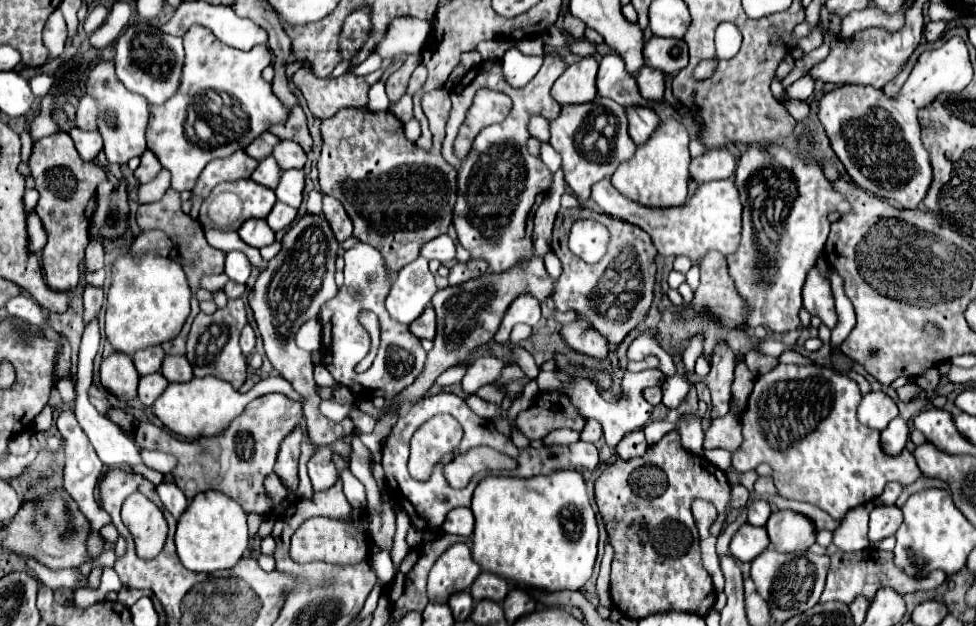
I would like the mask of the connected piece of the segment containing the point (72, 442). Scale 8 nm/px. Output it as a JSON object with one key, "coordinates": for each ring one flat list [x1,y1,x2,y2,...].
{"coordinates":[[63,410,57,416,57,430,63,436,63,450,65,450,65,490,69,492,69,496,79,504,79,510,85,514,85,518,91,524,91,532,89,532,89,540,87,540,87,556,91,560,99,558,105,550,105,538,99,534,99,530,109,524,109,516,103,512,103,509,94,498,95,486,103,474,103,464,97,458,93,446,89,444,89,438,85,436,85,432,79,428,77,420,75,420,75,412,71,410]]}

